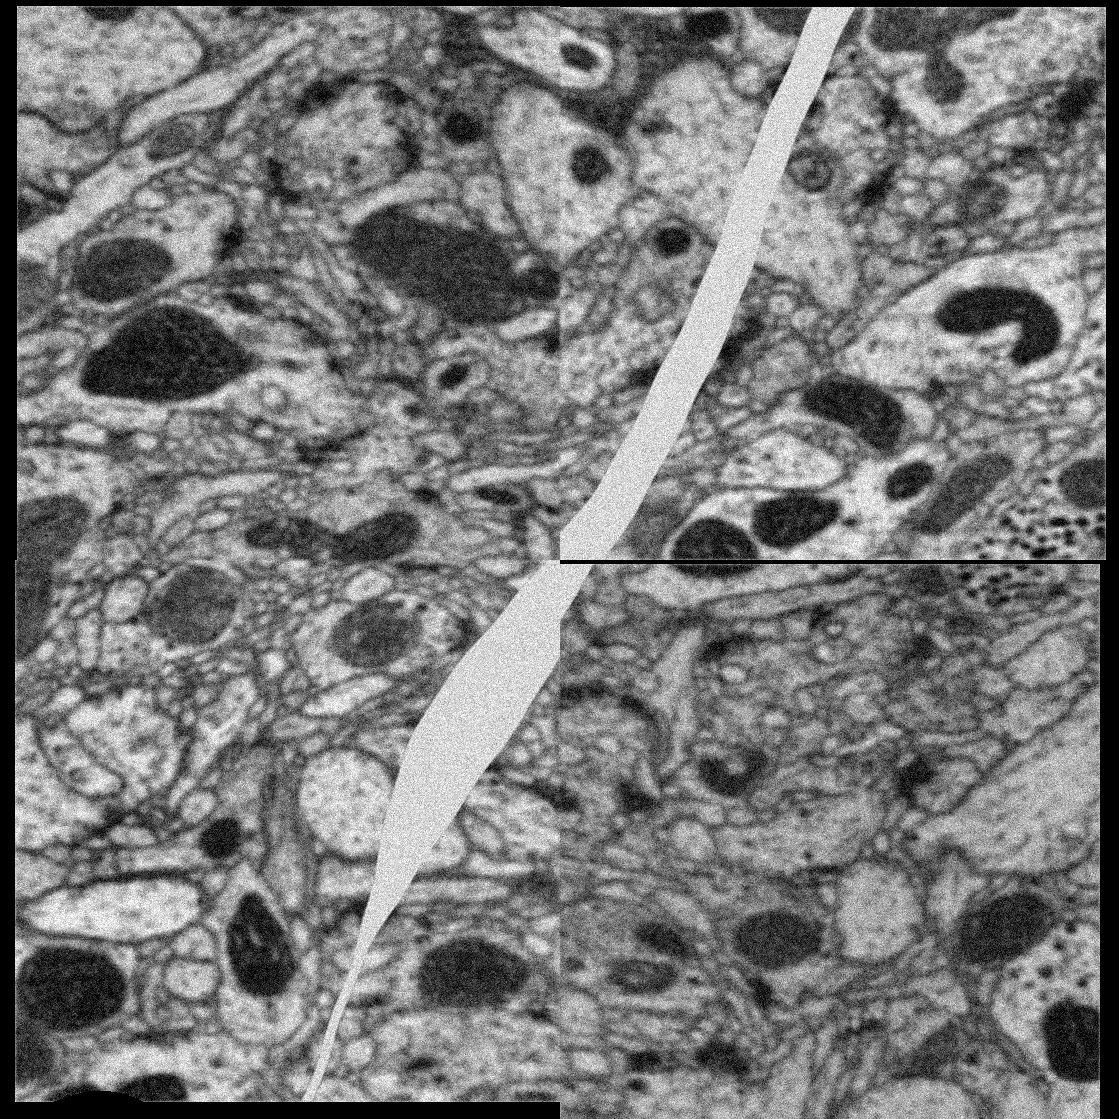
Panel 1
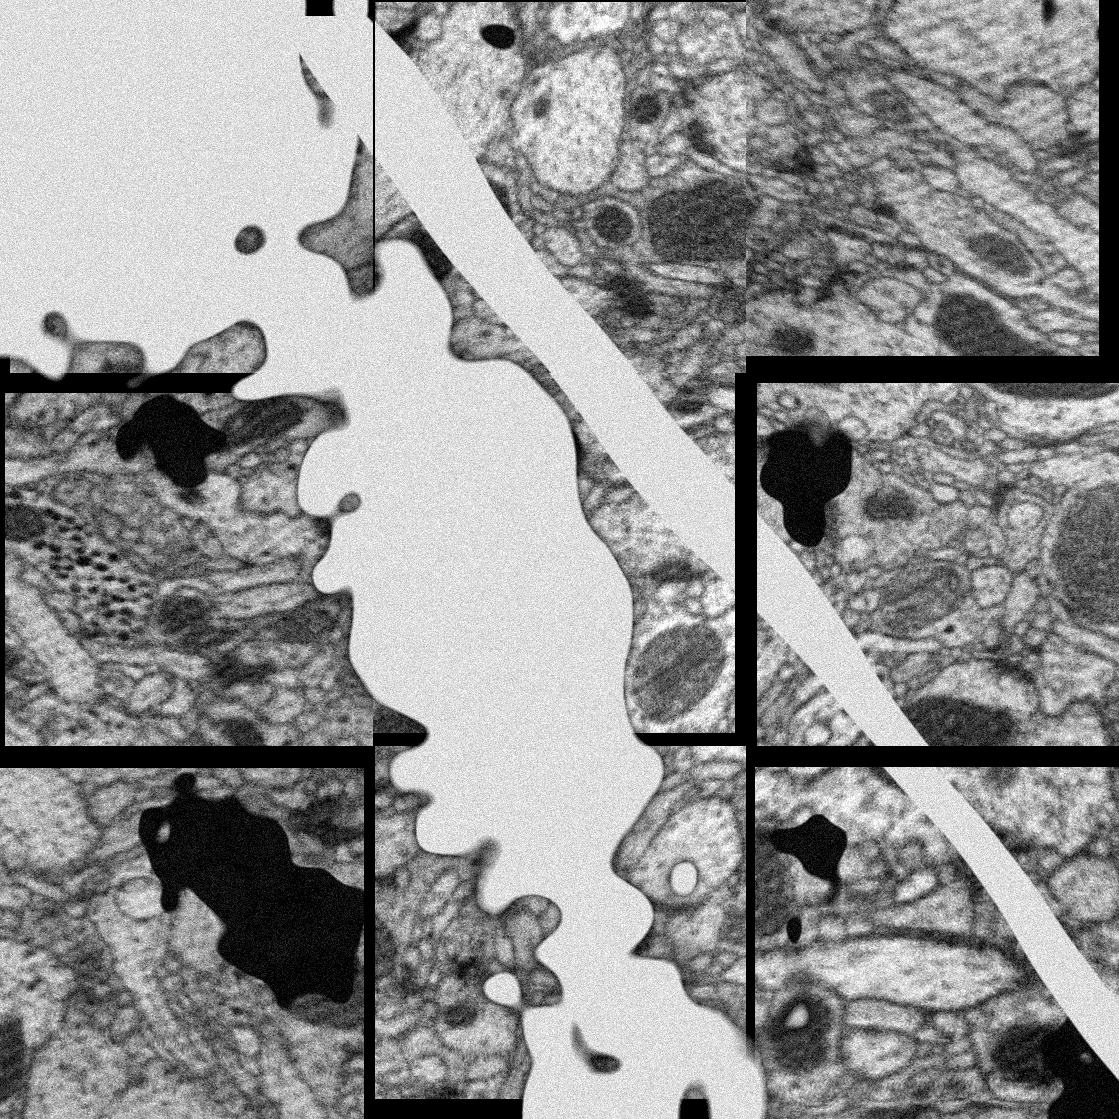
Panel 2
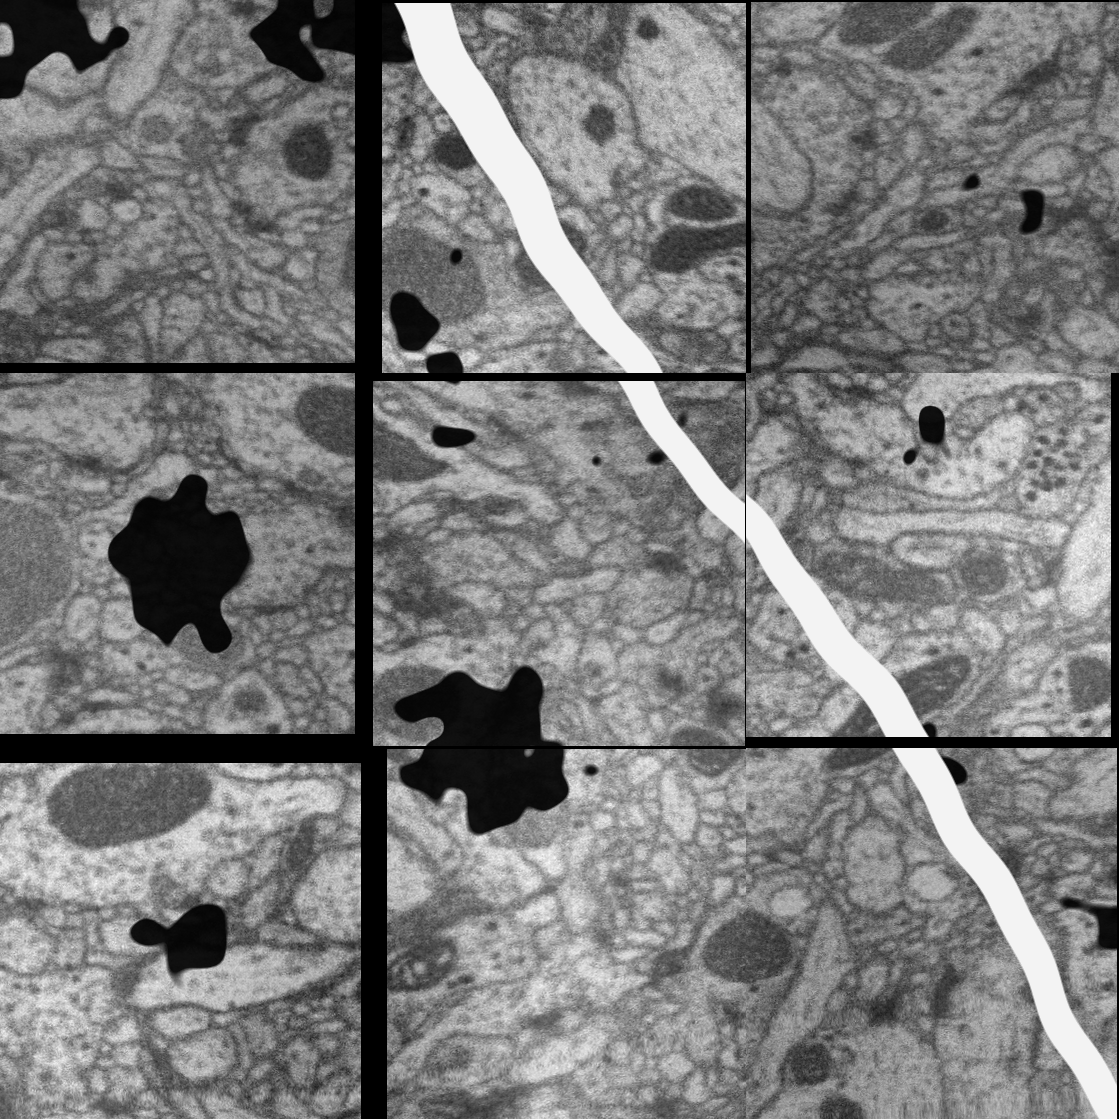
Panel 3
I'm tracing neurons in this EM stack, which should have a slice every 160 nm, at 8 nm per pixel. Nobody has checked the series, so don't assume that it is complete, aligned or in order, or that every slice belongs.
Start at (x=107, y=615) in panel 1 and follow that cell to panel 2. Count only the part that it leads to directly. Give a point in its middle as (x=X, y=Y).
(x=990, y=585)

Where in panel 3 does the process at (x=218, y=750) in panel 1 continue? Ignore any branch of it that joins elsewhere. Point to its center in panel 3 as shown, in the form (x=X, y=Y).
(x=246, y=712)

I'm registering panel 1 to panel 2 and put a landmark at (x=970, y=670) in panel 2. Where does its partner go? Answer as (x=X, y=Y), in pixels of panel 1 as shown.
(x=121, y=694)

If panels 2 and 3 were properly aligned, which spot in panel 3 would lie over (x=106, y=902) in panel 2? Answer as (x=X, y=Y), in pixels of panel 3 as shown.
(x=962, y=884)

